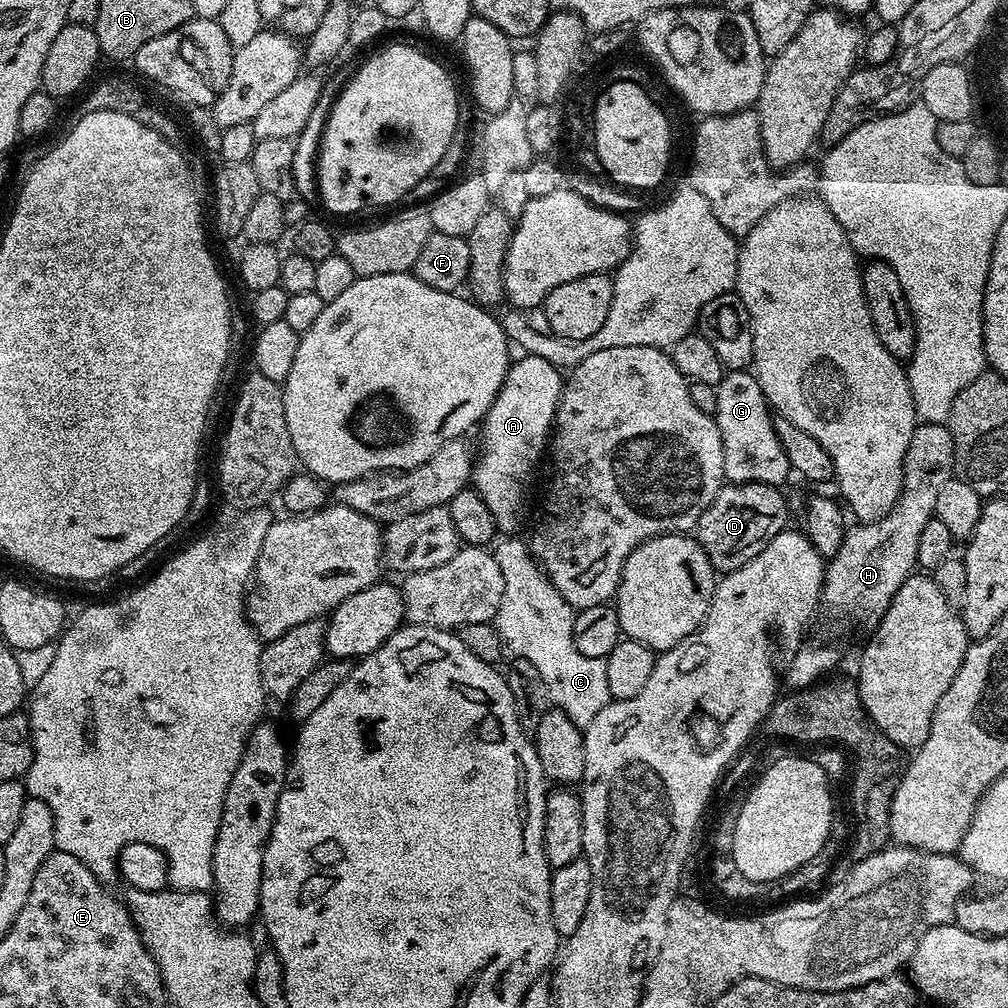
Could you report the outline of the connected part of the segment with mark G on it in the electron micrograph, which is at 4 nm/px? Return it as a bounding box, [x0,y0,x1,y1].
[714,370,790,485]

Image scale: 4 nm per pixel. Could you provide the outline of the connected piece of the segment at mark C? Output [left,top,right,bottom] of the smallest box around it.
[494,538,612,730]

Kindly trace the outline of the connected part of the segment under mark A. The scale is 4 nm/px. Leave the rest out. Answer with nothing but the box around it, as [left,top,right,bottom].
[470,354,562,534]

